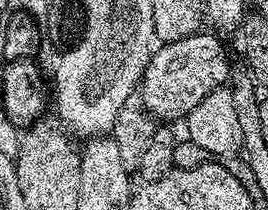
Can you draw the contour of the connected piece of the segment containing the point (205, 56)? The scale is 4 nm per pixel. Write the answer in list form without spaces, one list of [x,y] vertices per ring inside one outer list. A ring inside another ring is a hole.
[[[198,33],[183,40],[164,43],[152,54],[141,80],[143,106],[156,120],[186,120],[209,93],[220,90],[231,75],[231,59],[215,35]]]

